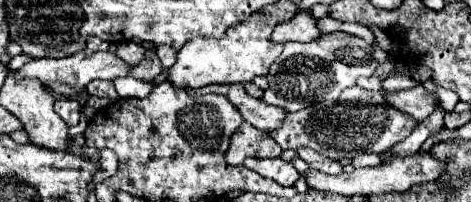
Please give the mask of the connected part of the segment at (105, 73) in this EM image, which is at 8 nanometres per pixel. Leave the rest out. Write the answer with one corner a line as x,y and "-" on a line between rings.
84,48
82,52
78,52
74,56
66,56
66,58
58,58
58,60
50,60
50,58
32,60
26,66
22,66
16,72
16,76
18,78
22,78
22,76
36,76
52,92
62,94
66,98
74,98
88,86
88,82
92,82
92,80
114,82
116,78
130,76
130,70
132,70
132,66
126,64
122,58
118,58
114,52
90,52
88,48

